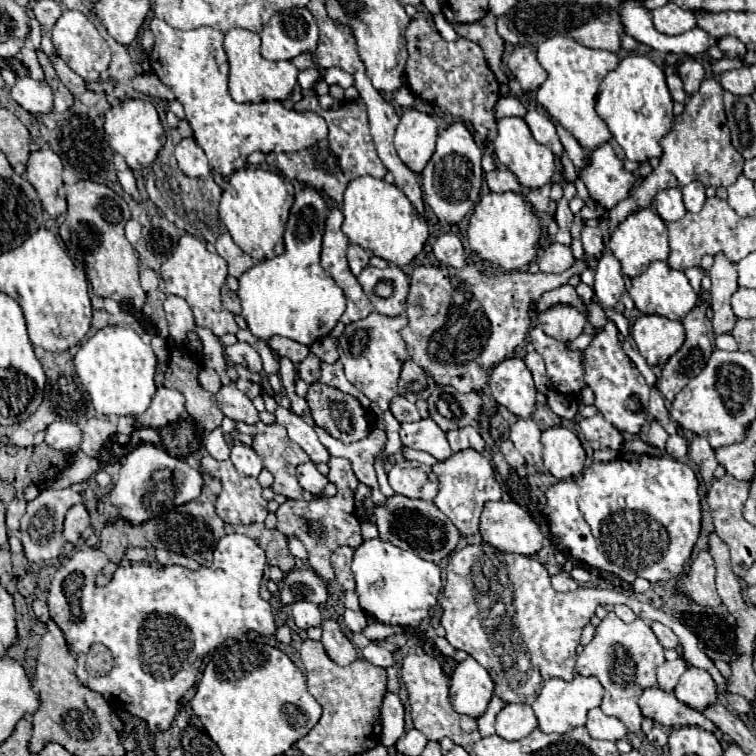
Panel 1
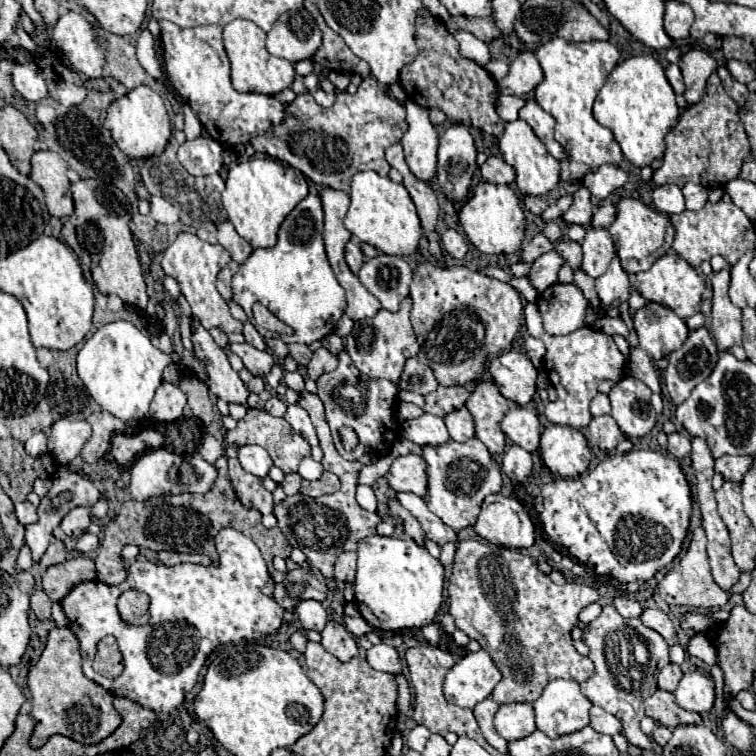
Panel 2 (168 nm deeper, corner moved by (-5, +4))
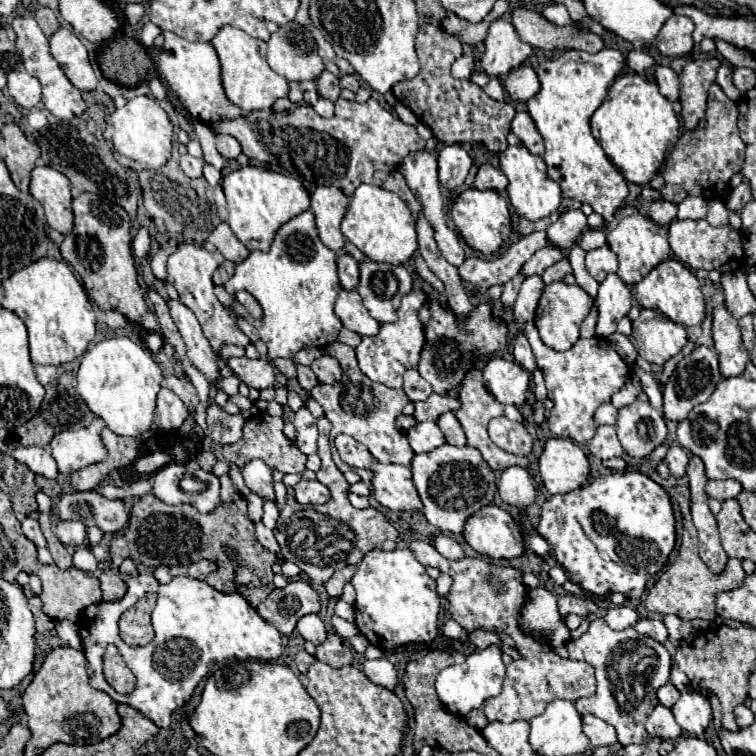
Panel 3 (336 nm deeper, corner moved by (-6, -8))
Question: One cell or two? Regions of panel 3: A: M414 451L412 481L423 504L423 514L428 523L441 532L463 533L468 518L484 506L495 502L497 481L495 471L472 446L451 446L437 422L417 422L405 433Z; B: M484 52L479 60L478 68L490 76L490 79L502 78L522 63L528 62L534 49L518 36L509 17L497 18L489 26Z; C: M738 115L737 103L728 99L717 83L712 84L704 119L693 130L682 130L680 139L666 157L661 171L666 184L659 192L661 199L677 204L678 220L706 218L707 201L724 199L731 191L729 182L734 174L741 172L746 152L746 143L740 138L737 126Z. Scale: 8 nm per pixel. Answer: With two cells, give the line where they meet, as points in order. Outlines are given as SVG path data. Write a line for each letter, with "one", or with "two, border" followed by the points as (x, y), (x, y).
A: two, border (445, 443), (430, 451), (415, 454)
B: one
C: two, border (707, 200), (703, 196), (688, 194), (677, 204)

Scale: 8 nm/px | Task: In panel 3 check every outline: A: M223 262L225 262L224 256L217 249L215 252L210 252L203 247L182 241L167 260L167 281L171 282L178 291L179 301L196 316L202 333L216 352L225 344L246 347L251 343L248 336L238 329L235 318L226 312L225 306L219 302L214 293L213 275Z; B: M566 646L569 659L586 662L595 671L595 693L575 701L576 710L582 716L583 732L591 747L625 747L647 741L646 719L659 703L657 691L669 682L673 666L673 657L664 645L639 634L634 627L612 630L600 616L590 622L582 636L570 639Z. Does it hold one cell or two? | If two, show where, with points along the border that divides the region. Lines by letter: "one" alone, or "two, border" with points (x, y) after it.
A: one
B: two, border (582, 717), (585, 714), (591, 714), (607, 722), (616, 732), (618, 745)

